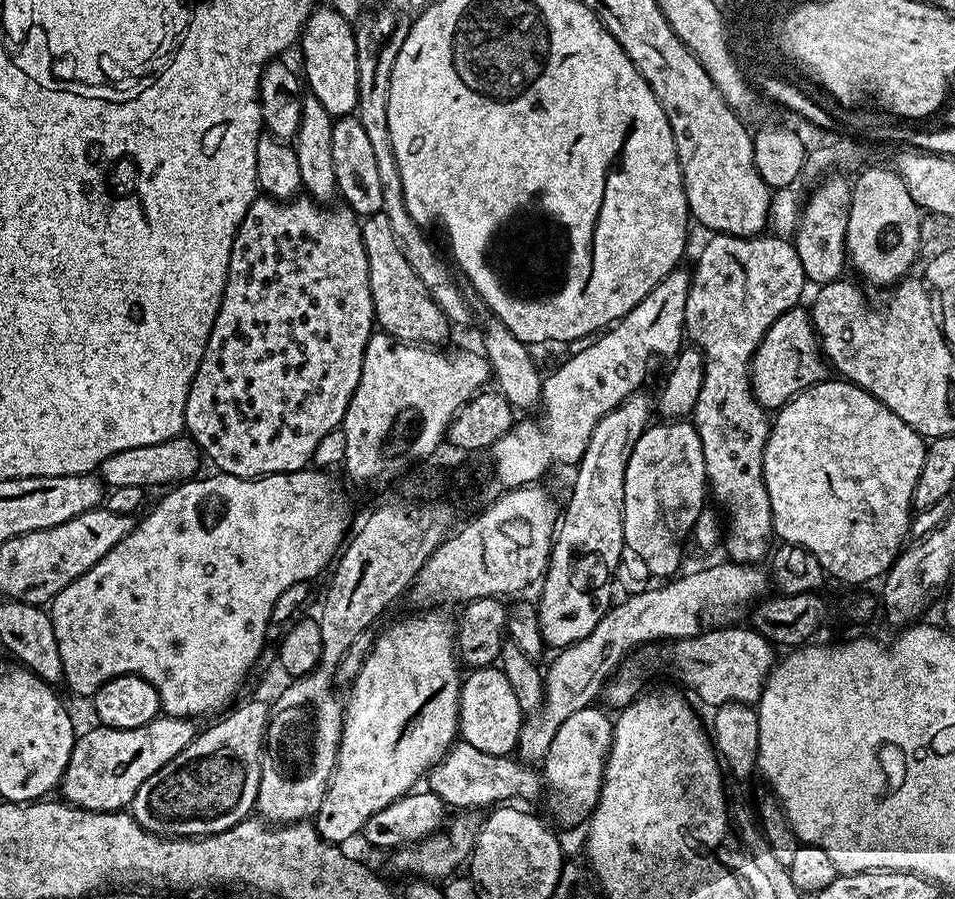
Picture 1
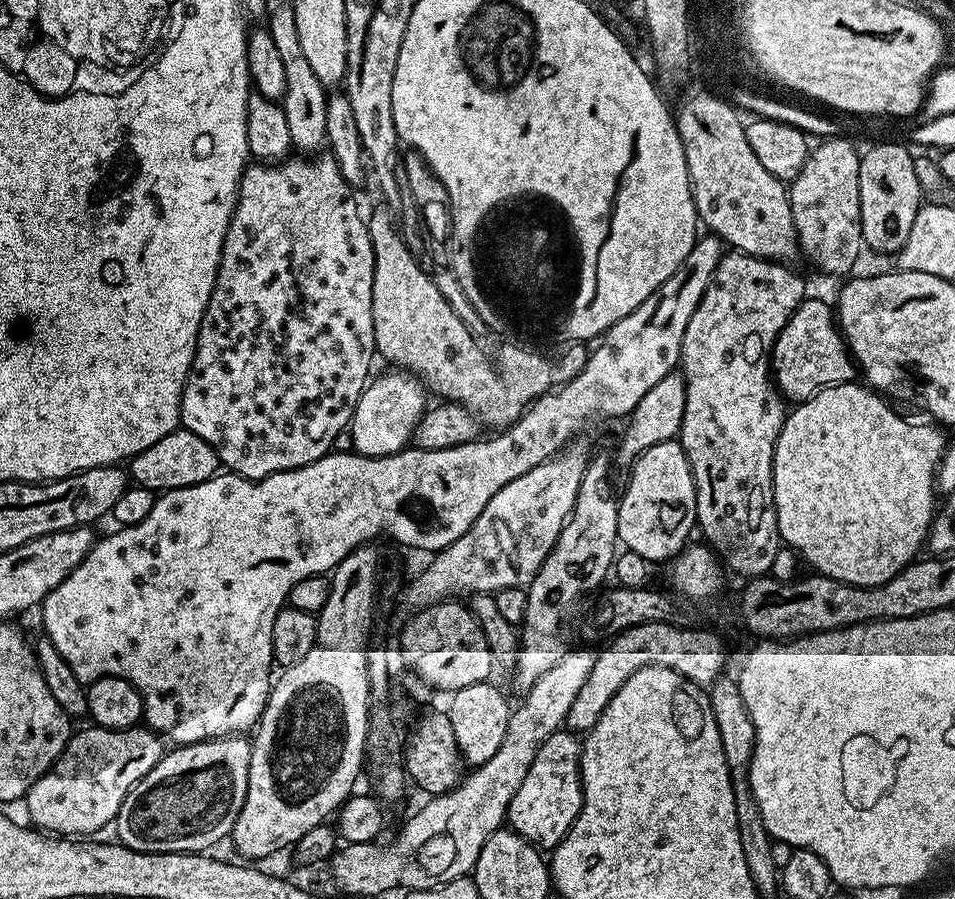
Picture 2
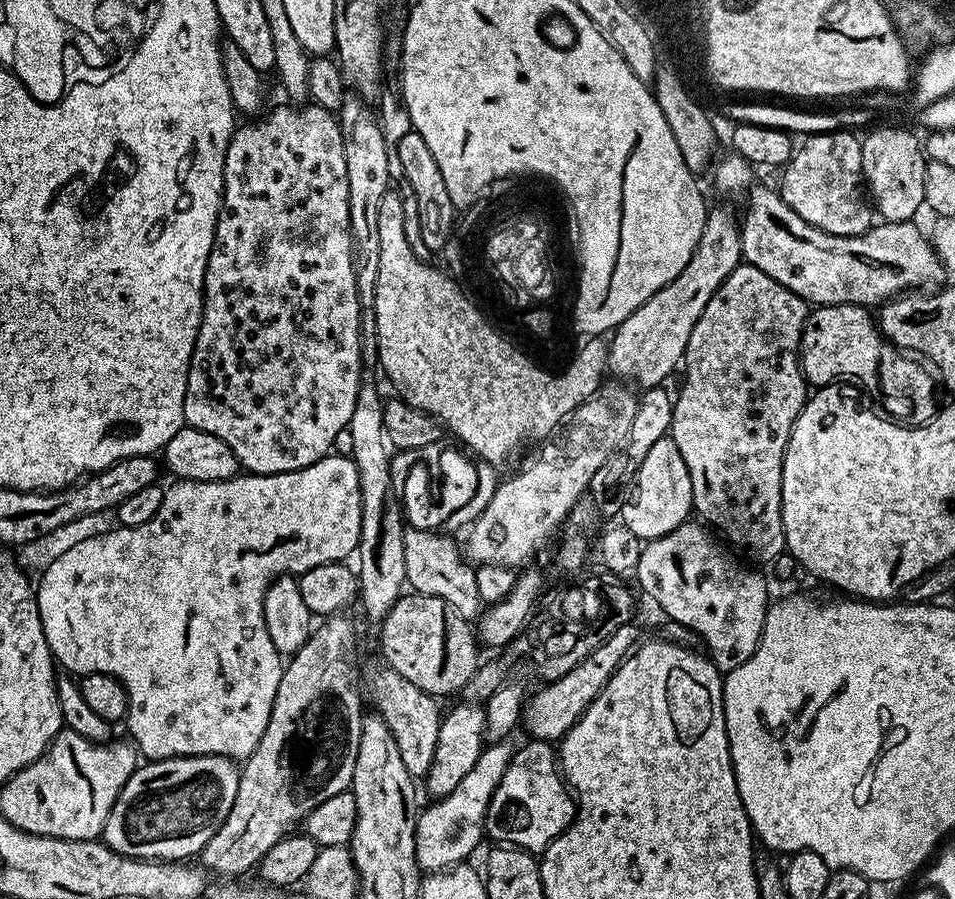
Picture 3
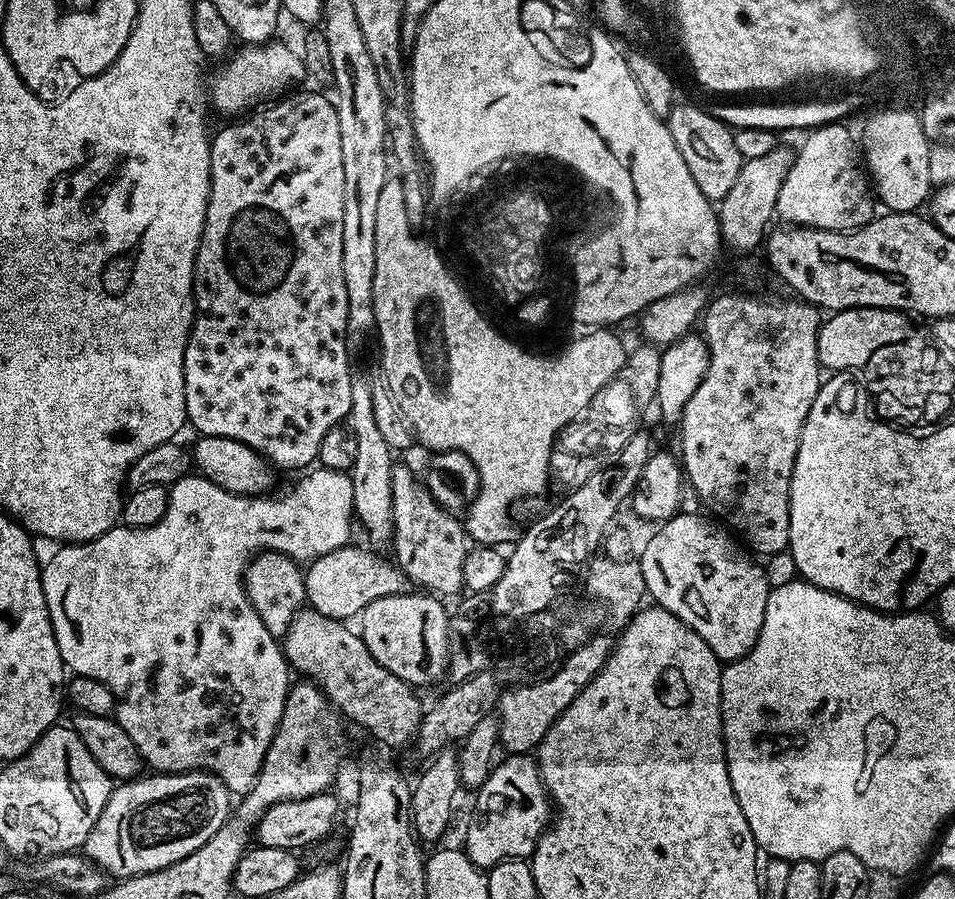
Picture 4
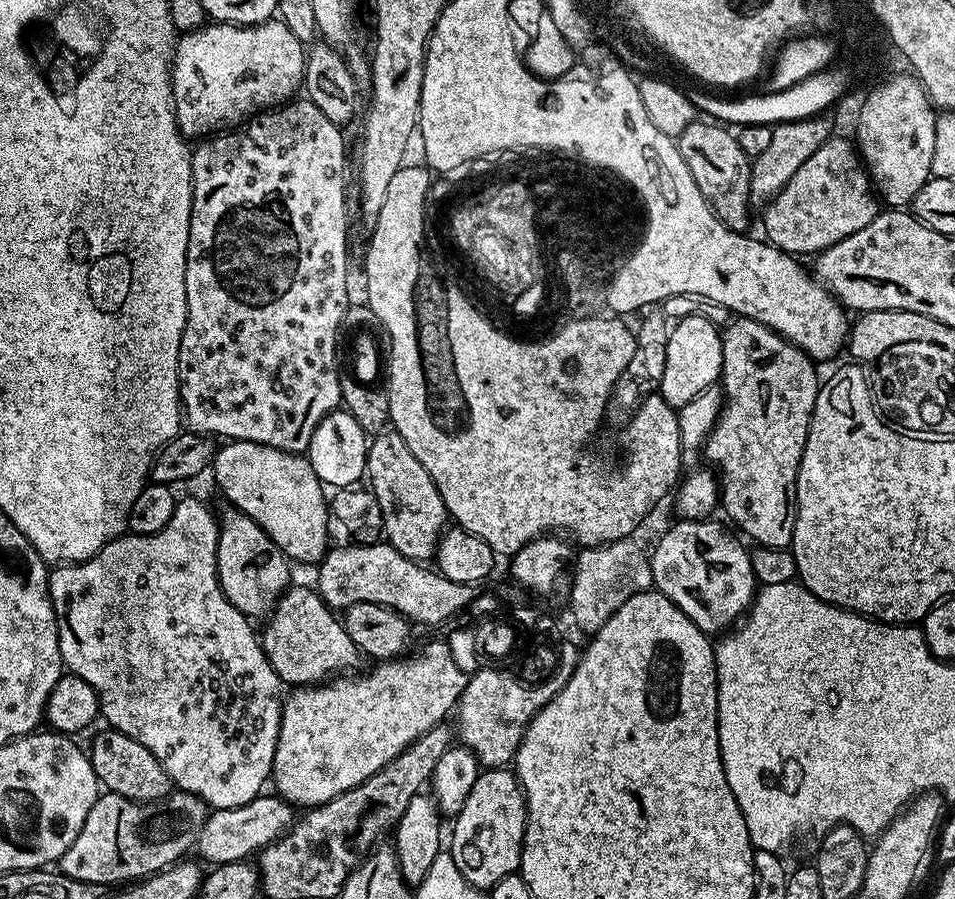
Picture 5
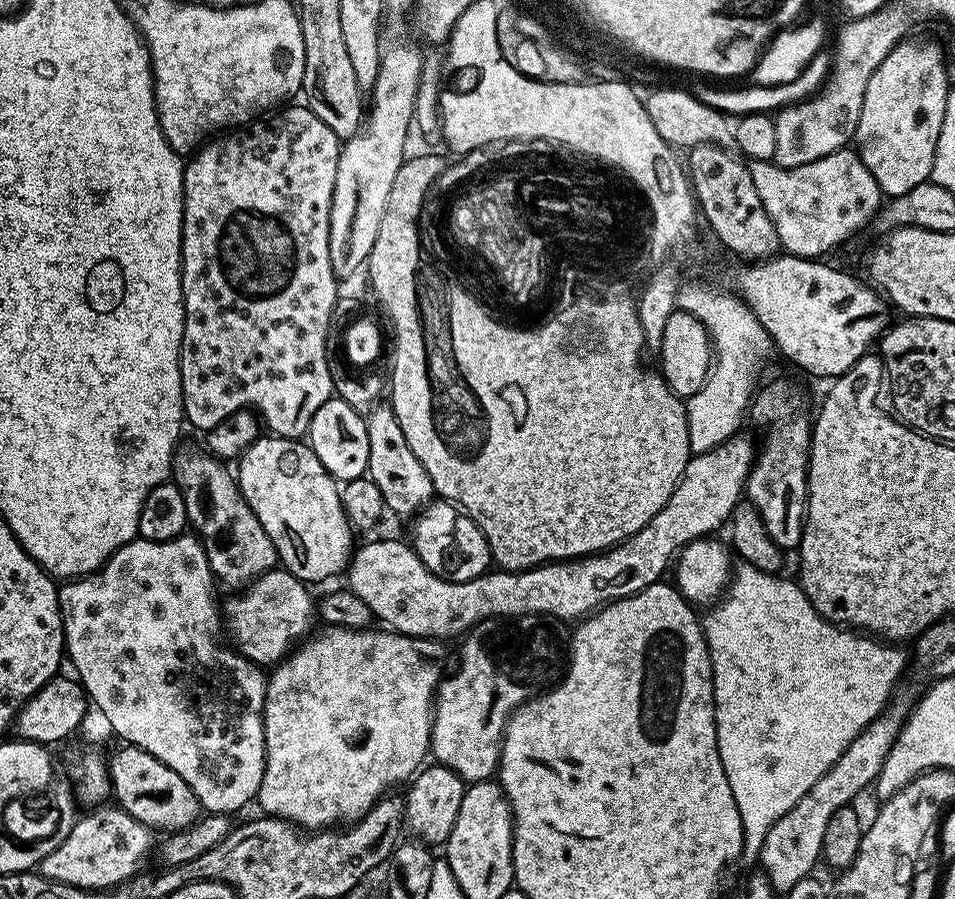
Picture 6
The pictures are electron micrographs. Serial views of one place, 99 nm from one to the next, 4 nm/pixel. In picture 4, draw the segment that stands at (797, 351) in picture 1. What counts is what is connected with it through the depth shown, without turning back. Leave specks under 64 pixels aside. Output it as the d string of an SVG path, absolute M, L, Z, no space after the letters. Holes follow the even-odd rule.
M843 308L829 316L821 323L816 338L821 367L830 372L857 371L873 349L880 348L880 344L888 344L888 340L908 336L908 332L913 332L917 327L905 313L895 308Z

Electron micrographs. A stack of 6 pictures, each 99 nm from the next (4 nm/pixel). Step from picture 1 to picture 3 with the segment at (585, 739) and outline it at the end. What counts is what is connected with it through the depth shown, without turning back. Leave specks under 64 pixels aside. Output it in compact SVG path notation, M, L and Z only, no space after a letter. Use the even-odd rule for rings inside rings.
M529 739L525 748L512 753L510 766L490 798L484 830L487 839L500 846L522 848L525 852L543 854L549 842L563 834L576 814L573 793L564 782L558 763L558 752L549 741Z

